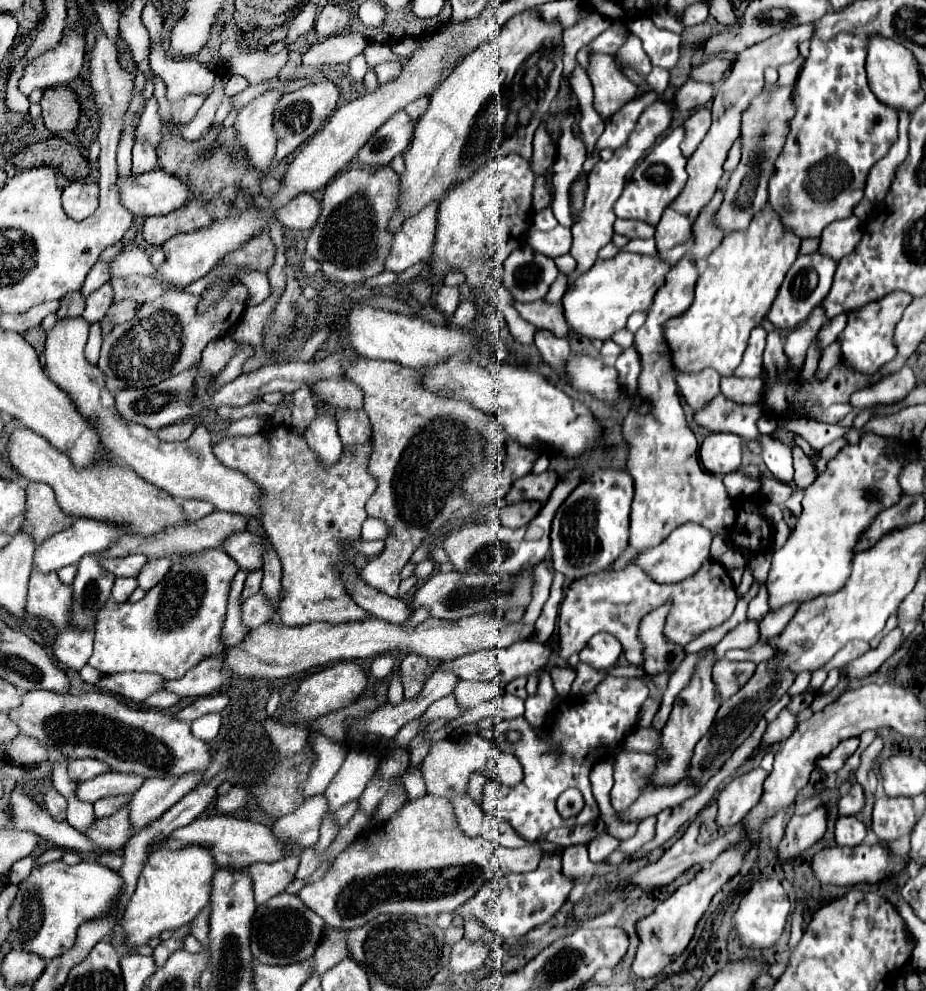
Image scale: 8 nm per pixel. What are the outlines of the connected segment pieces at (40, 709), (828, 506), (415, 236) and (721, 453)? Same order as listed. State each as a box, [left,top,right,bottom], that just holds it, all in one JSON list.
[[10,691,212,777],[766,433,906,611],[386,203,438,273],[700,433,744,475]]

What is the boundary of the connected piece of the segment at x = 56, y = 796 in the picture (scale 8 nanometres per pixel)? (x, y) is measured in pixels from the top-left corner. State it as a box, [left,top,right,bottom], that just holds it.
[44,789,66,821]

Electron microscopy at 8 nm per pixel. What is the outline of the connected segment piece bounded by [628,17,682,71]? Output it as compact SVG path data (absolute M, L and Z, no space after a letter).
M650 17L634 19L632 23L628 23L628 29L632 29L632 33L642 39L644 51L654 67L672 71L678 65L682 51L682 37L678 33L658 29Z

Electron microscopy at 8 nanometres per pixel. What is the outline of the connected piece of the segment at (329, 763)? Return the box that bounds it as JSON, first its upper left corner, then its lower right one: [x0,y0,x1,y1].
[302,731,346,797]

